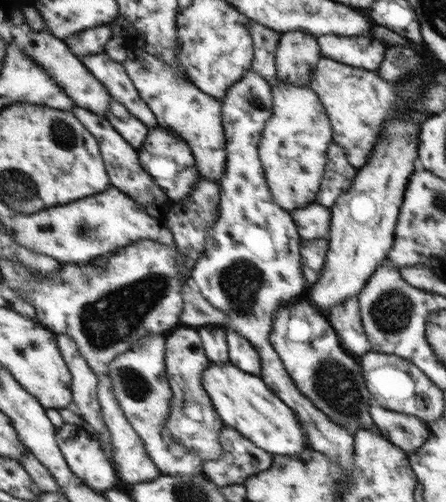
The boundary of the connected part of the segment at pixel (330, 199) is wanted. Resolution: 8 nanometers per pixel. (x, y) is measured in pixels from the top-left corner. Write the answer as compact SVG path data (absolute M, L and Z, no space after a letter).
M335 142L330 143L326 170L324 170L316 202L327 205L328 208L334 206L335 200L350 188L356 173L357 169L348 162L345 150Z

